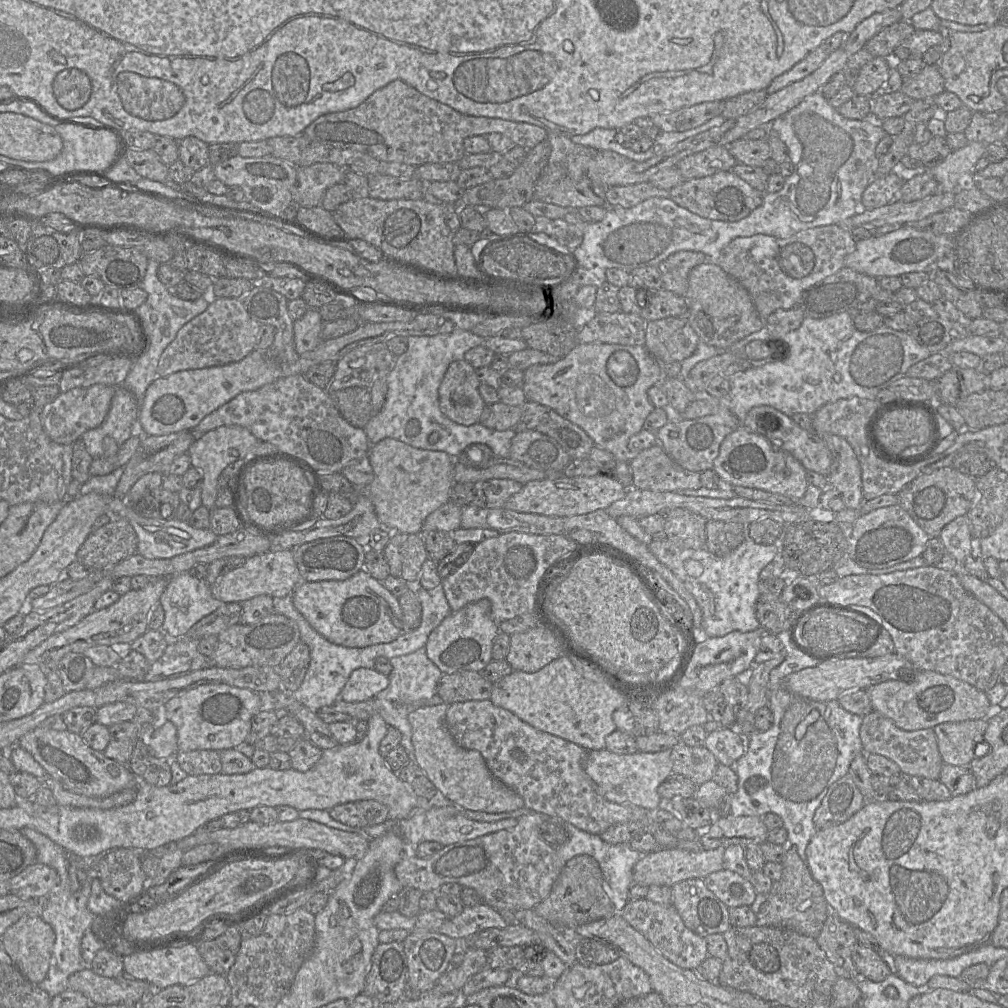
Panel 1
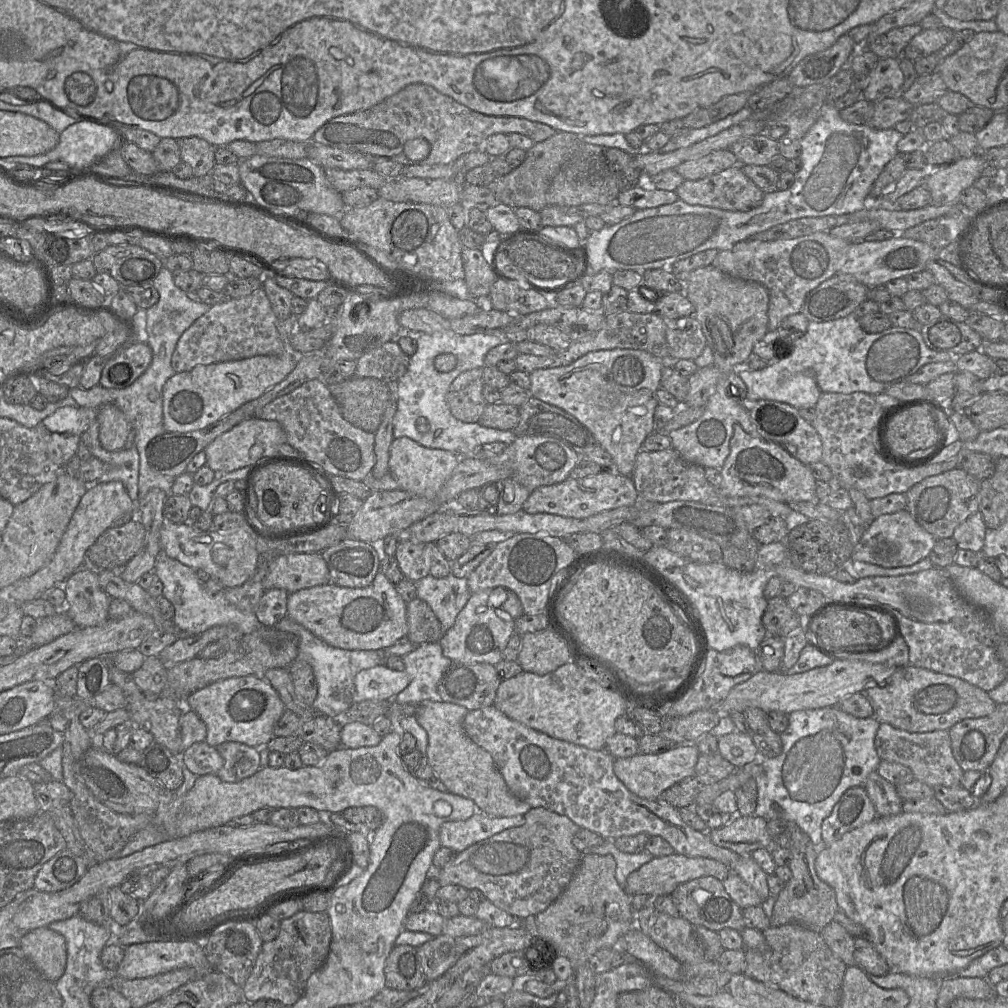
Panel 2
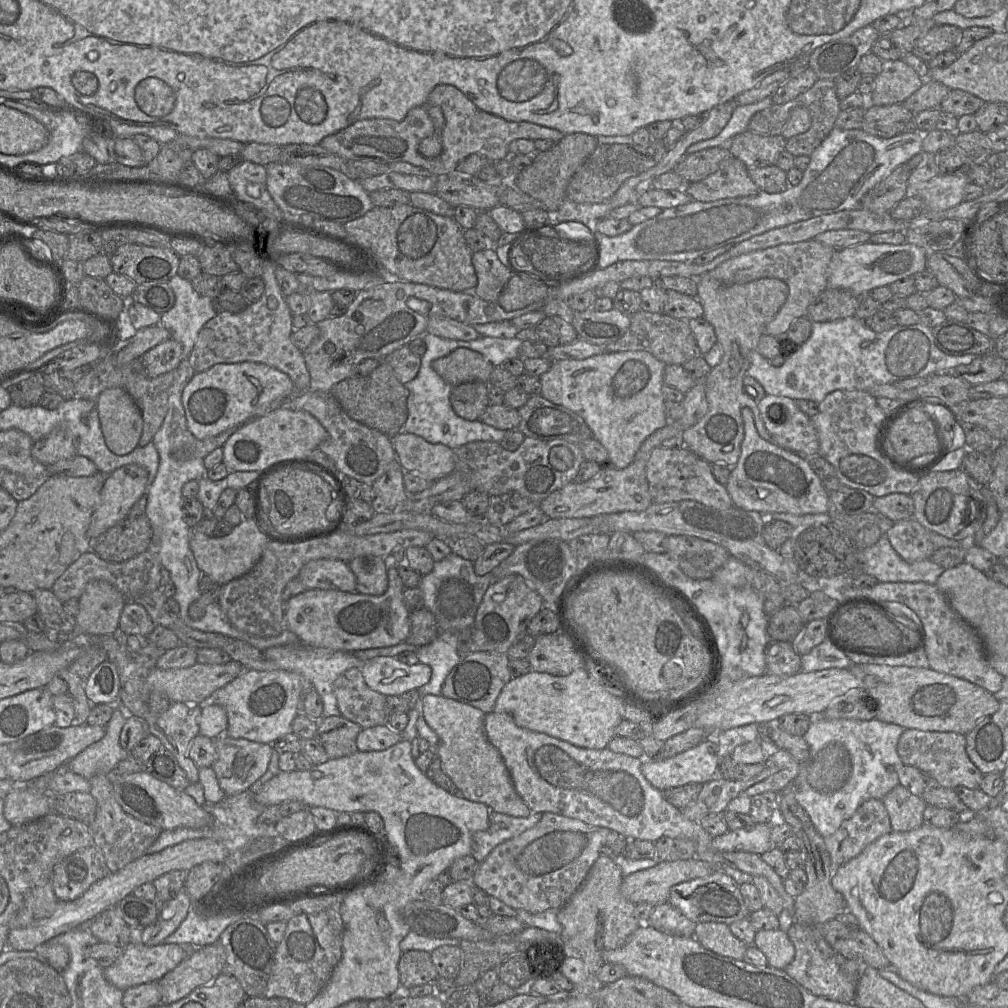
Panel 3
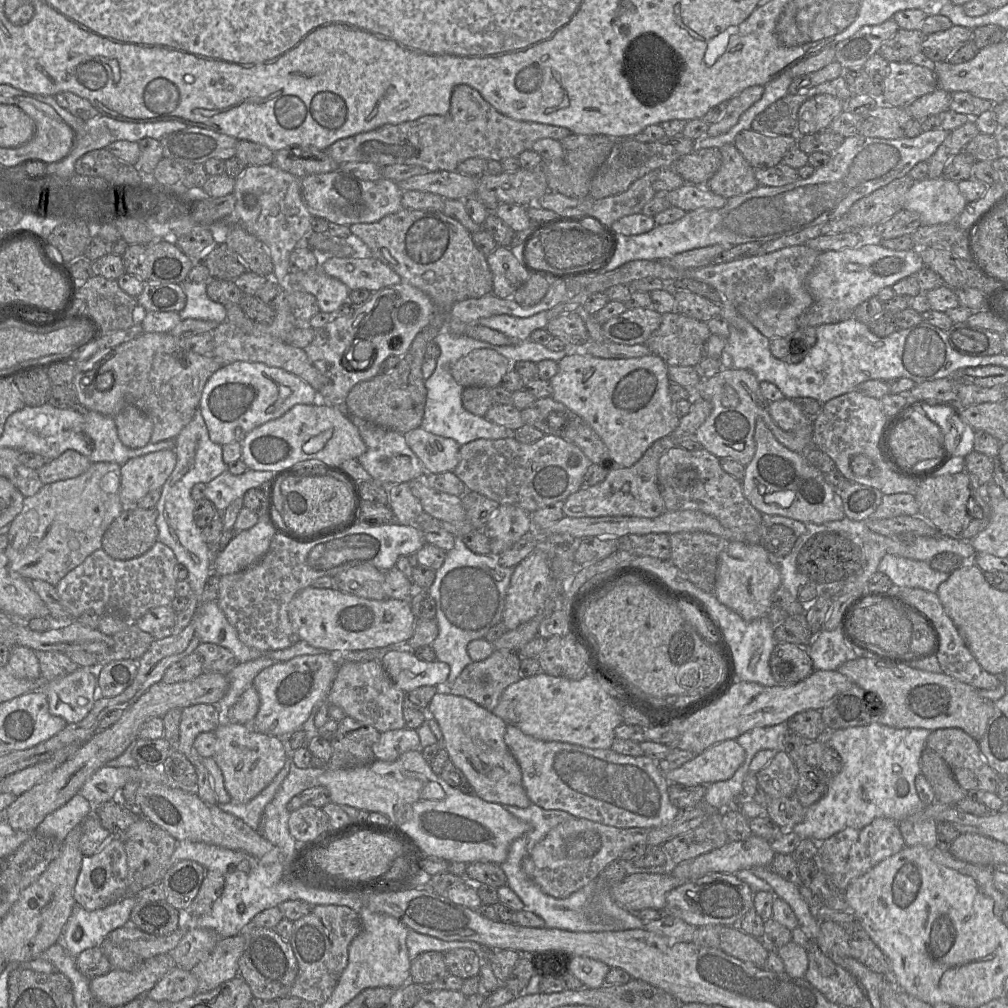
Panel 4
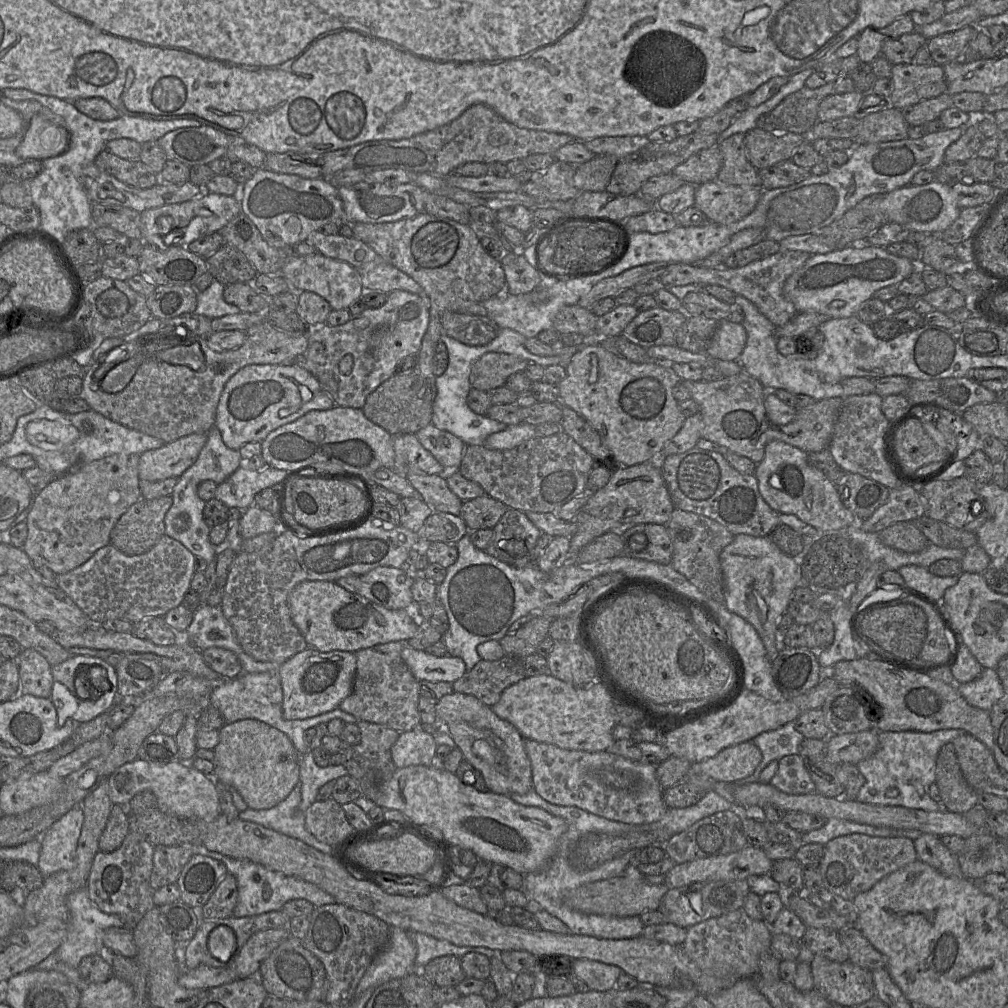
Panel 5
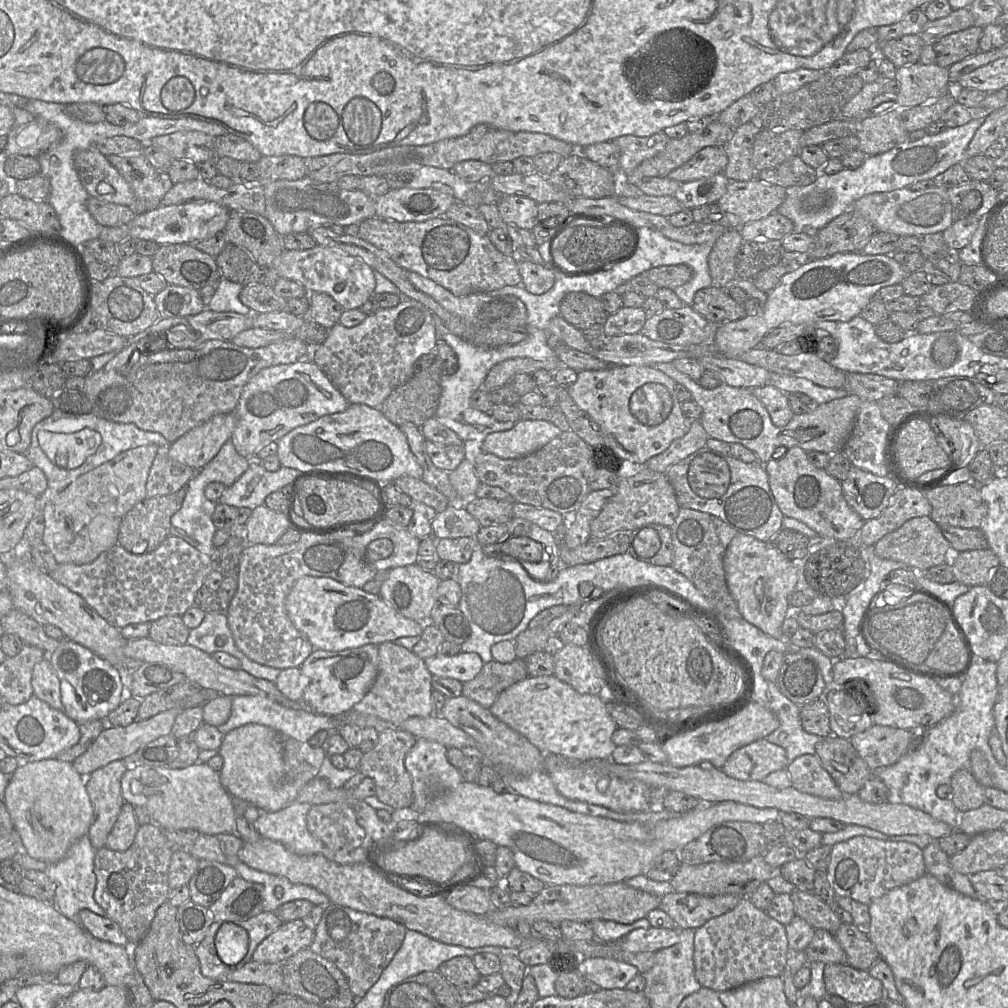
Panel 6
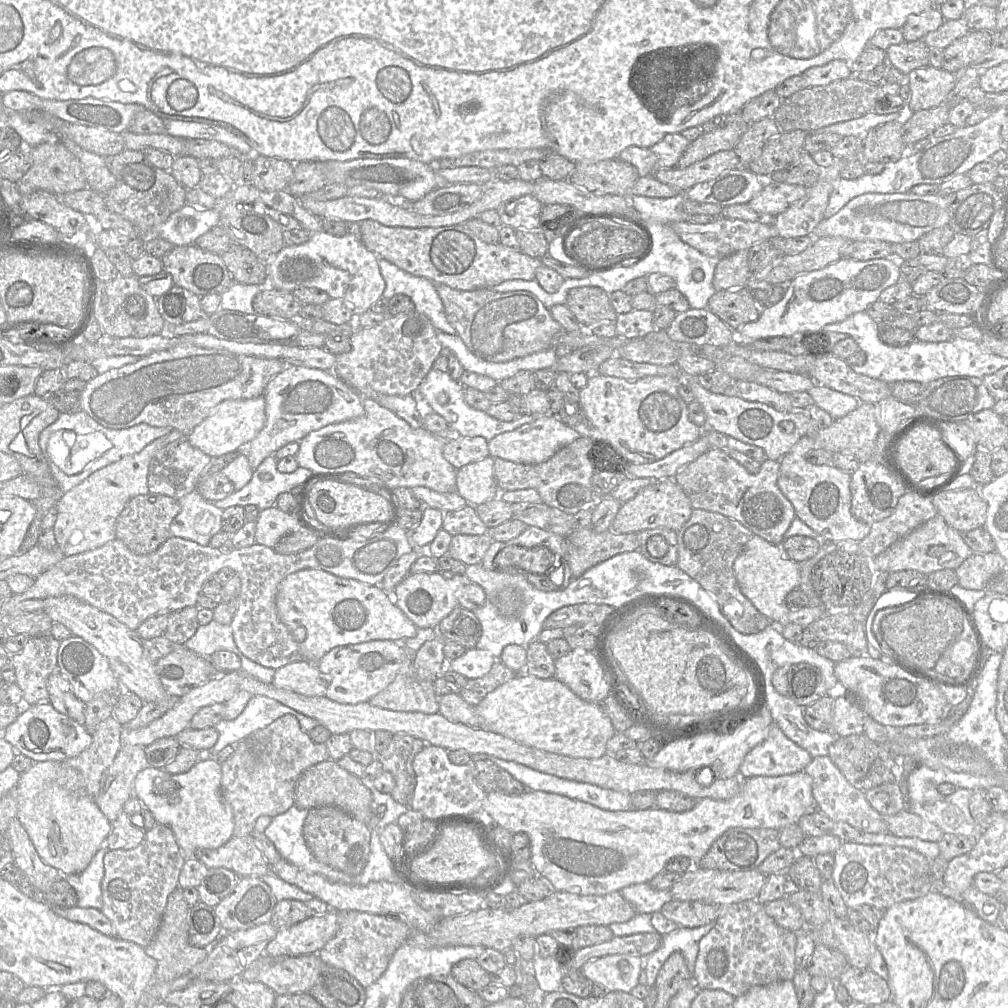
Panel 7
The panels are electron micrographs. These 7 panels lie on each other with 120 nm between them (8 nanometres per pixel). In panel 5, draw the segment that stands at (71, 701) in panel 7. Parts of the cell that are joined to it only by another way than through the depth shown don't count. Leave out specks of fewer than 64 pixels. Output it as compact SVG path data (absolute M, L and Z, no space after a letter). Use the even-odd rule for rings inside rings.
M23 649L16 661L21 692L50 699L53 686L52 666L45 657L33 649Z

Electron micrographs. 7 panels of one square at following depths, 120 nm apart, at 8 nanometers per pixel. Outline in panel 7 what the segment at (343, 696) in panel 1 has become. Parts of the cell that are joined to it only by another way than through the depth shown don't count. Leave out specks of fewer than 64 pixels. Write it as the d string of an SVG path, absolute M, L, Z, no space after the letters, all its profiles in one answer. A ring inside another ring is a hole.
M468 649L461 657L447 661L446 669L462 674L468 679L486 675L495 663L496 658L491 652L483 649Z

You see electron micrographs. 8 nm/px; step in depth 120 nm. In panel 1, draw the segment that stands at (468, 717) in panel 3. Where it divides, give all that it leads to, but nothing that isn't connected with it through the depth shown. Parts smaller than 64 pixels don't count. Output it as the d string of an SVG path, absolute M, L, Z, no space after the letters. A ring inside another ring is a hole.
M443 703L420 707L408 715L417 764L437 789L457 807L494 814L525 807L521 796L493 776L478 751L464 749L456 743L445 724L449 705Z

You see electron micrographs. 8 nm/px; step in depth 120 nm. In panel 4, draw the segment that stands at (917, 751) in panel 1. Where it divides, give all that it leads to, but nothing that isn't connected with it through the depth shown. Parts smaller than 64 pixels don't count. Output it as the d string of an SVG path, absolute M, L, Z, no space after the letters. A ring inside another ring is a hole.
M941 728L931 731L926 739L926 747L936 752L950 767L957 783L966 791L985 790L996 793L999 774L983 757L978 741L959 728Z

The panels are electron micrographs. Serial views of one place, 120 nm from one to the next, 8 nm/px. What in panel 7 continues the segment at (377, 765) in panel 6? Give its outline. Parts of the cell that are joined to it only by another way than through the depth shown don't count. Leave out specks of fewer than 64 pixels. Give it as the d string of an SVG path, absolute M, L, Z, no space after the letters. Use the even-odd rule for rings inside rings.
M394 734L387 749L376 754L375 760L378 760L383 770L392 774L395 780L395 787L390 795L399 804L410 807L416 785L412 762L425 745L422 740L410 735Z

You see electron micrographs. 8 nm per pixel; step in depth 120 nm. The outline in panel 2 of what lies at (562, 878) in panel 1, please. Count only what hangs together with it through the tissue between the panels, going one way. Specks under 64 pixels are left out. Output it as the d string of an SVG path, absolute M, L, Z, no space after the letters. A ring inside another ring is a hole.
M584 854L569 884L562 894L544 911L535 916L528 916L522 923L531 929L538 938L543 938L556 948L559 955L570 960L573 968L588 962L589 958L603 948L618 947L618 940L636 927L635 911L630 897L619 885L615 877L616 863L611 856Z

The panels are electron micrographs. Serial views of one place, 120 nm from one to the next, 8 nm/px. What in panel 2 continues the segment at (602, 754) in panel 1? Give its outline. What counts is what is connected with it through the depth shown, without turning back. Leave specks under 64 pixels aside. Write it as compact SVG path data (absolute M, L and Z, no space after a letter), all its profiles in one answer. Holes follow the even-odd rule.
M678 744L660 754L638 753L629 758L614 760L613 770L618 779L635 795L647 800L658 800L661 793L683 778L694 776L700 752L692 744Z

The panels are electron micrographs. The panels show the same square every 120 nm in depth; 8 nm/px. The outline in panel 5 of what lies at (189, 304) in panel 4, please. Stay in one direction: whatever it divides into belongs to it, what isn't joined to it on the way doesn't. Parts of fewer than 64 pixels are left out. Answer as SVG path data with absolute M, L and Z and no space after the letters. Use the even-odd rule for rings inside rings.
M215 279L207 289L198 292L197 307L194 313L211 319L240 313L237 306L224 300L224 289L225 285Z

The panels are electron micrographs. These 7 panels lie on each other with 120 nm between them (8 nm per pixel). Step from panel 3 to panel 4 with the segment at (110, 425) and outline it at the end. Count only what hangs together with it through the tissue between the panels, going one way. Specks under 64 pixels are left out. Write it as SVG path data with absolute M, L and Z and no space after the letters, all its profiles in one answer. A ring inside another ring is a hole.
M128 405L113 417L118 437L129 448L140 448L150 443L153 421L138 407Z

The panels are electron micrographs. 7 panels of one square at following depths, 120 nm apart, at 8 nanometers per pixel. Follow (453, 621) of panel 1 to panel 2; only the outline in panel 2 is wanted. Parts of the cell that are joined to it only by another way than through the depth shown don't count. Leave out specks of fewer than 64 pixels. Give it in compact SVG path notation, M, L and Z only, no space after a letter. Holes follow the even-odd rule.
M495 587L471 594L453 626L439 640L443 655L453 663L497 664L502 660L502 652L514 633L515 621L521 615L521 601L511 590Z

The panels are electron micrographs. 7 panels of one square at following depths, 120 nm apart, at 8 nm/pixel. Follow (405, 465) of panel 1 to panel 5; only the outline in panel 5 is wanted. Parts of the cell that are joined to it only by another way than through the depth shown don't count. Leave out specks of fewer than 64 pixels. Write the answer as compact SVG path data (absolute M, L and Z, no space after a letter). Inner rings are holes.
M432 423L415 433L419 442L445 468L445 473L458 470L463 457L465 443L452 433L441 430Z

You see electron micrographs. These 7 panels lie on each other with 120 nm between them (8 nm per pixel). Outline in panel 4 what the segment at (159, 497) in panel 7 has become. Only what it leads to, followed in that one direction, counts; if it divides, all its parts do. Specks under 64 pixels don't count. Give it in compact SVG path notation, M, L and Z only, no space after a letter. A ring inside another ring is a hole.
M125 507L105 531L101 549L116 560L143 555L158 541L157 517L155 507Z

